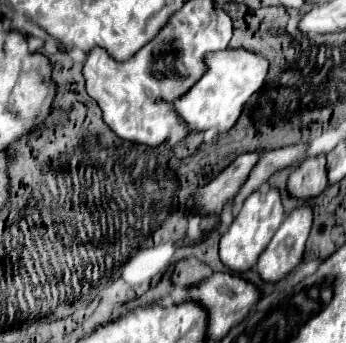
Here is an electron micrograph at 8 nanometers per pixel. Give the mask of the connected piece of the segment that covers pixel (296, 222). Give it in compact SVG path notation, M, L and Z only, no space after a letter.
M298 207L284 219L256 263L256 271L264 283L278 283L302 261L304 243L310 235L310 227L310 207Z

